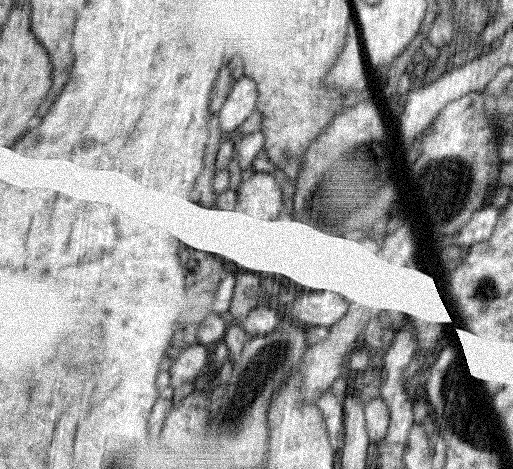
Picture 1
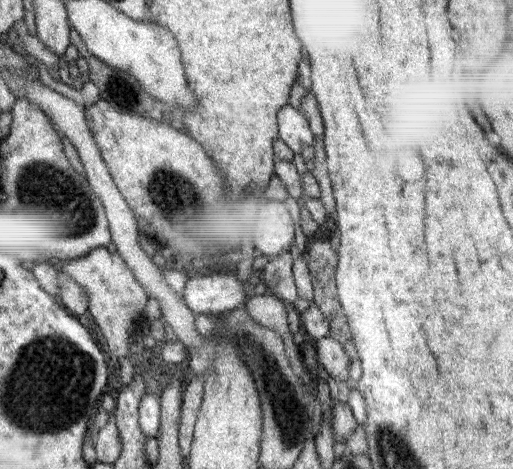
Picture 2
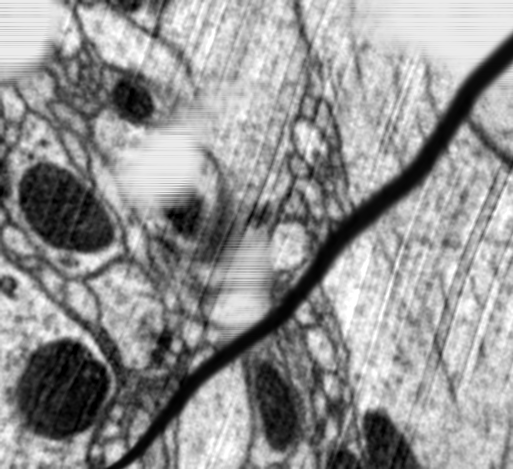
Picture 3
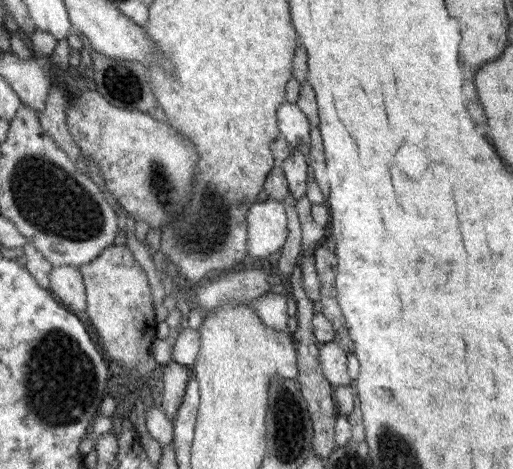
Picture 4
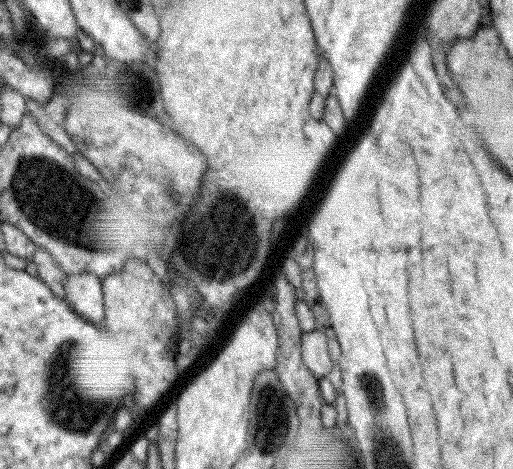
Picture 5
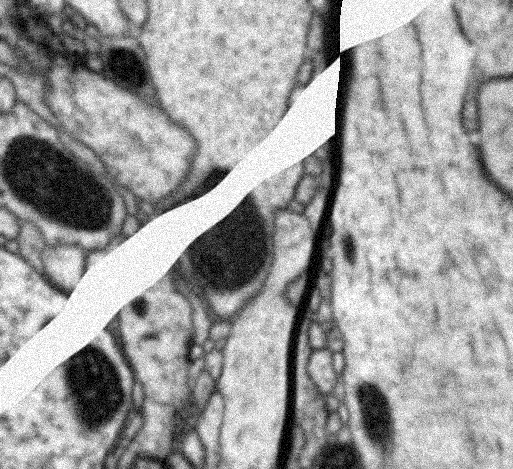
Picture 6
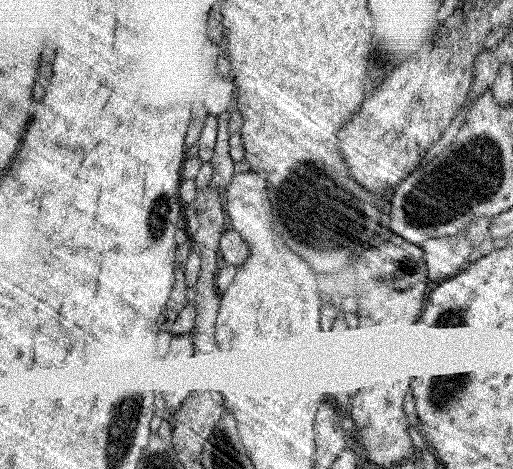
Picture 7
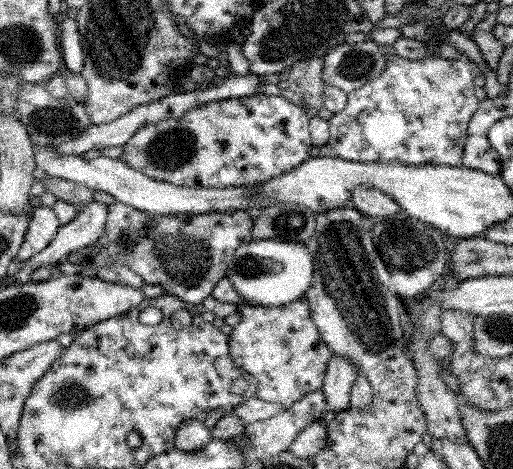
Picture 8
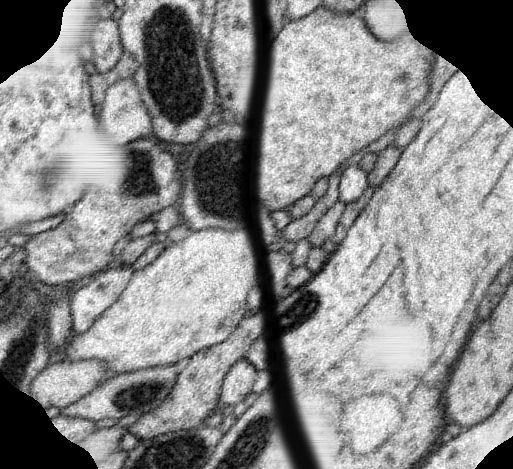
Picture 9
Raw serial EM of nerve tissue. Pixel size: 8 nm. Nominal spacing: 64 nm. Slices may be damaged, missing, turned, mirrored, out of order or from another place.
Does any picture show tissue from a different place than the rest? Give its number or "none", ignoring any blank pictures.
8

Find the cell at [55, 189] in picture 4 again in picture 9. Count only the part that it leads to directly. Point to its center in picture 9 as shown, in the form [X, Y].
[158, 29]

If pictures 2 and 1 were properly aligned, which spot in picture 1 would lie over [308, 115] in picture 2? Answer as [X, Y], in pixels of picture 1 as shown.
[228, 84]

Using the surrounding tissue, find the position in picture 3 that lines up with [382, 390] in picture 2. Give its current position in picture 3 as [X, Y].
[371, 379]

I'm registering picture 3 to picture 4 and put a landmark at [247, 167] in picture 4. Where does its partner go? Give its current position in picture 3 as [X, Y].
[265, 184]

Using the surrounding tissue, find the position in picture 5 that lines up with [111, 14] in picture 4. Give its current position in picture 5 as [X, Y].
[122, 22]

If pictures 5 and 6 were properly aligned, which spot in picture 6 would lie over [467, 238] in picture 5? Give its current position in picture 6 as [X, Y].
[469, 258]

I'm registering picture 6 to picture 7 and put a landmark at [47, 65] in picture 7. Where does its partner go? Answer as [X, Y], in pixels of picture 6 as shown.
[468, 106]

